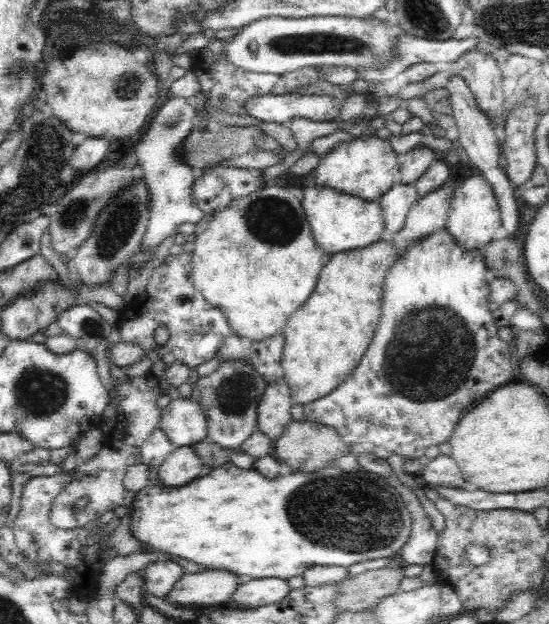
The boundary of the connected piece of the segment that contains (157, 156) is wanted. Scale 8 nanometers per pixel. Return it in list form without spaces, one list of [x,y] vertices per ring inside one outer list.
[[[176,96],[171,98],[158,112],[154,112],[148,130],[143,131],[144,138],[136,145],[133,157],[143,171],[143,182],[146,184],[148,203],[148,220],[146,232],[140,241],[140,251],[155,251],[163,241],[175,234],[177,227],[183,223],[197,223],[204,217],[199,208],[193,187],[199,181],[193,169],[181,164],[178,145],[184,135],[192,128],[191,117],[197,114],[191,99]]]

